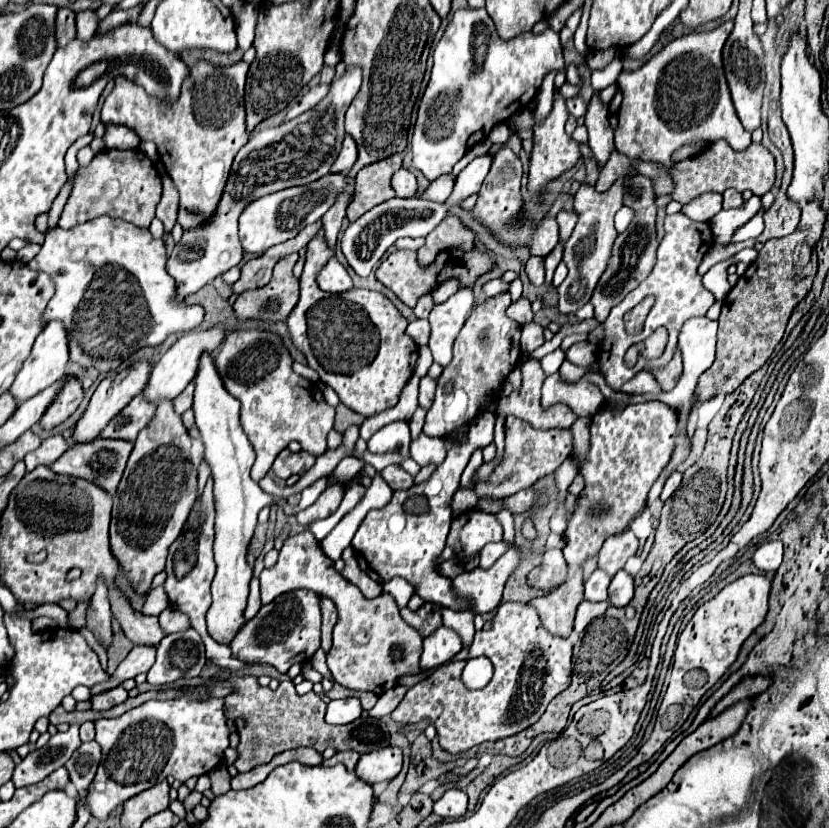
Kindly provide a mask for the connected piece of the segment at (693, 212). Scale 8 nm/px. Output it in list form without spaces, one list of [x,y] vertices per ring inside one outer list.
[[[705,193],[697,201],[683,207],[683,213],[689,219],[701,221],[701,223],[711,221],[711,217],[715,217],[719,211],[721,211],[721,195],[719,193],[717,195],[715,193]]]

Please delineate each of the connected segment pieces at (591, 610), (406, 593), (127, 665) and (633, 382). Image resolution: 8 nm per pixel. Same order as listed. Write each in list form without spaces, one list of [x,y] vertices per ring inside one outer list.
[[[583,601],[577,609],[577,617],[575,617],[575,633],[581,633],[595,617],[601,617],[605,611],[607,611],[609,603],[603,601],[603,603],[591,603],[591,601]]]
[[[393,577],[391,581],[387,581],[383,585],[383,593],[391,595],[397,601],[397,607],[405,607],[409,603],[409,599],[417,593],[417,589],[411,583],[407,583],[405,579]]]
[[[145,645],[133,647],[133,651],[119,663],[117,671],[107,681],[93,685],[91,691],[109,691],[121,685],[123,681],[137,677],[139,673],[147,673],[147,669],[153,665],[153,657],[155,657],[155,647],[145,647]]]
[[[642,370],[634,378],[624,384],[619,391],[636,394],[662,392],[653,375],[645,370]]]

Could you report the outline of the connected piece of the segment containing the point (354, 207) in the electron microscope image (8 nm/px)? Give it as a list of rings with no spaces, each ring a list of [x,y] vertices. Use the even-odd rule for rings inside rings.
[[[397,153],[379,161],[377,165],[369,165],[369,169],[361,169],[355,177],[355,195],[347,207],[349,223],[357,221],[363,213],[371,211],[381,201],[393,199],[393,189],[389,185],[391,175],[401,167],[403,155]]]

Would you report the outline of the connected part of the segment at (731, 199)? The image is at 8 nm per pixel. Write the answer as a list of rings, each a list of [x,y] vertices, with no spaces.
[[[727,189],[723,193],[723,209],[733,209],[733,207],[741,207],[745,201],[741,197],[741,193],[737,193],[735,189]]]

